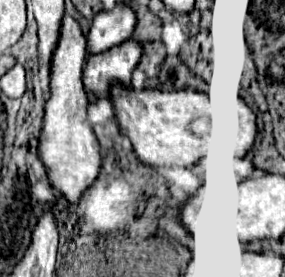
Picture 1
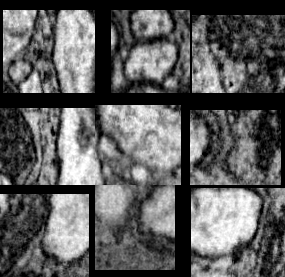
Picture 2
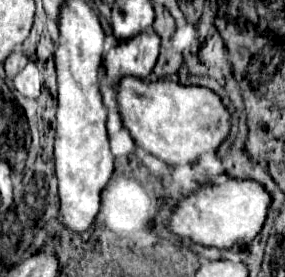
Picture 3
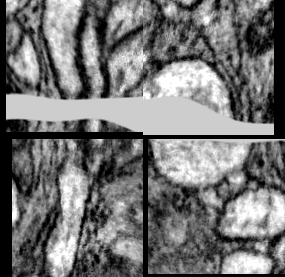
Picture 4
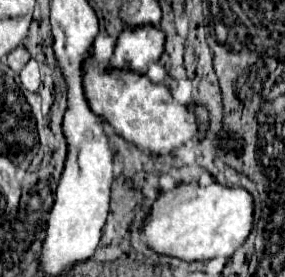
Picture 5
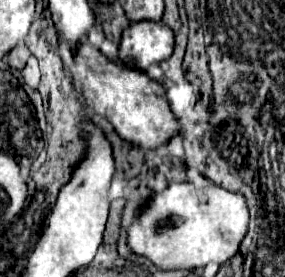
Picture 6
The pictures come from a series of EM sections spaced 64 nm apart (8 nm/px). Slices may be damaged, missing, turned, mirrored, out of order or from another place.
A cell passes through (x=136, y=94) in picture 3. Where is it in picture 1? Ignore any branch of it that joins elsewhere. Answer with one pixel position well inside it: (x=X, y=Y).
(x=171, y=131)

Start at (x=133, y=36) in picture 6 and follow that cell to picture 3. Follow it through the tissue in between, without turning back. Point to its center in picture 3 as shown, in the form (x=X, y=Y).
(x=136, y=57)

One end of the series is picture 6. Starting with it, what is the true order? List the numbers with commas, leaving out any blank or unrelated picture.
6, 5, 2, 3, 1, 4

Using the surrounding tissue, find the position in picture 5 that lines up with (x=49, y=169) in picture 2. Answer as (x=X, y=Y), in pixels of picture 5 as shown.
(x=49, y=154)

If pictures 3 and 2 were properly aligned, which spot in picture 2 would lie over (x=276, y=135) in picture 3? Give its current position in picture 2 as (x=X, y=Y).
(x=272, y=152)

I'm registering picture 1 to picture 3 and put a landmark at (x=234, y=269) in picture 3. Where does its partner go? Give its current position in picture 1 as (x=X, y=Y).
(x=260, y=269)

